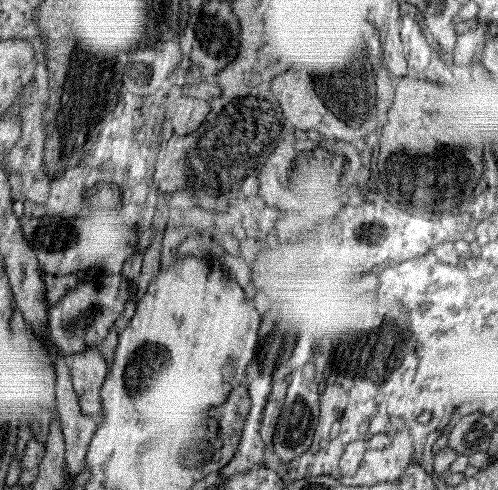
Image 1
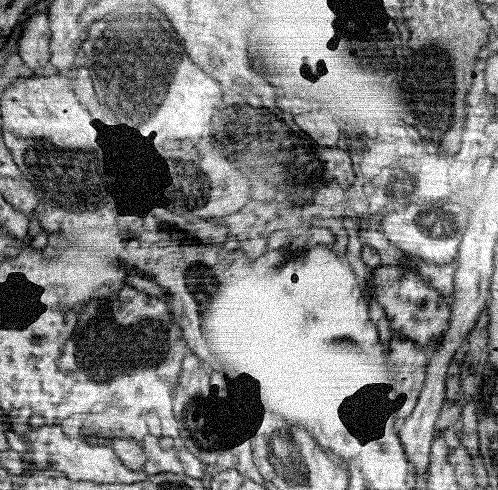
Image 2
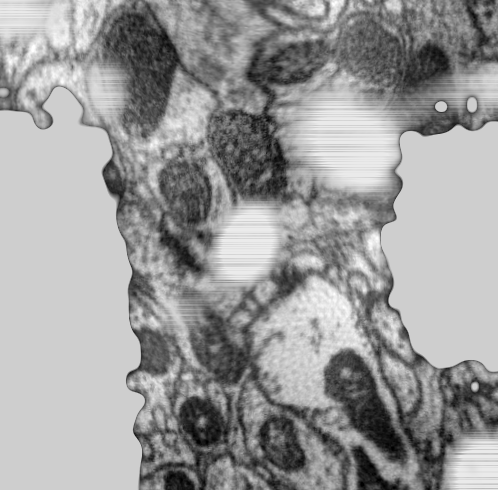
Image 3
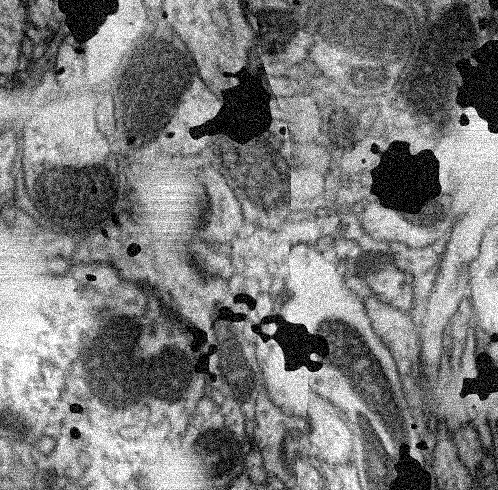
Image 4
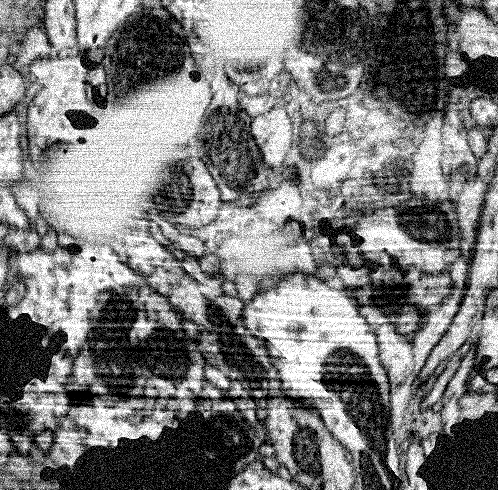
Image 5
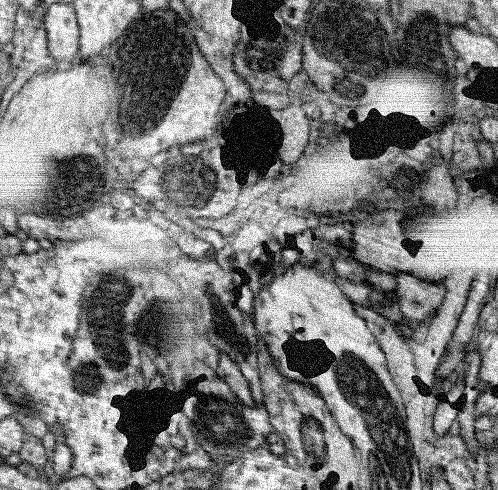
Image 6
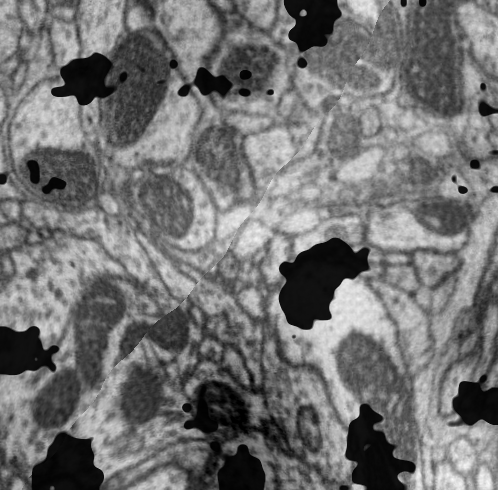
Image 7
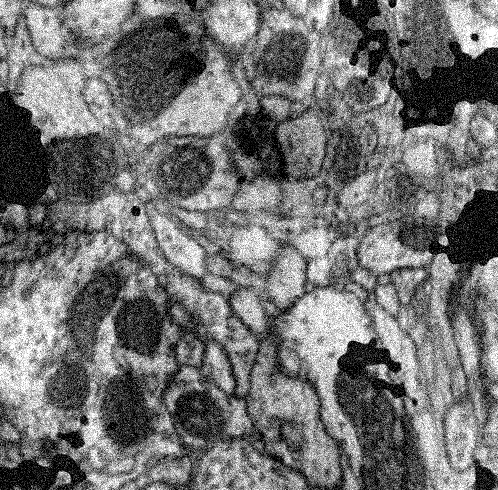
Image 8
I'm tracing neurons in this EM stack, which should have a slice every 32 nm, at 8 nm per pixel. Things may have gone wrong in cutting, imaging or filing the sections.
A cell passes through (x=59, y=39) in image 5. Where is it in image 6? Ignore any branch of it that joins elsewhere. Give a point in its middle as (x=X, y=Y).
(x=61, y=27)

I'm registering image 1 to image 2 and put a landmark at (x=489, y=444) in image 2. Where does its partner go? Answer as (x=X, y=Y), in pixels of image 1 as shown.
(x=5, y=441)

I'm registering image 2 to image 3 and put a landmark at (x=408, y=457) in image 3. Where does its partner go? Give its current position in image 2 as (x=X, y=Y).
(x=400, y=465)

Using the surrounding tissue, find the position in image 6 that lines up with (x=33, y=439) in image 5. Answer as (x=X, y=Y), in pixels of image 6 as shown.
(x=47, y=427)

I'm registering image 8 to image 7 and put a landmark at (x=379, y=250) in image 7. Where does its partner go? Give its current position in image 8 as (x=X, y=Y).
(x=372, y=272)

